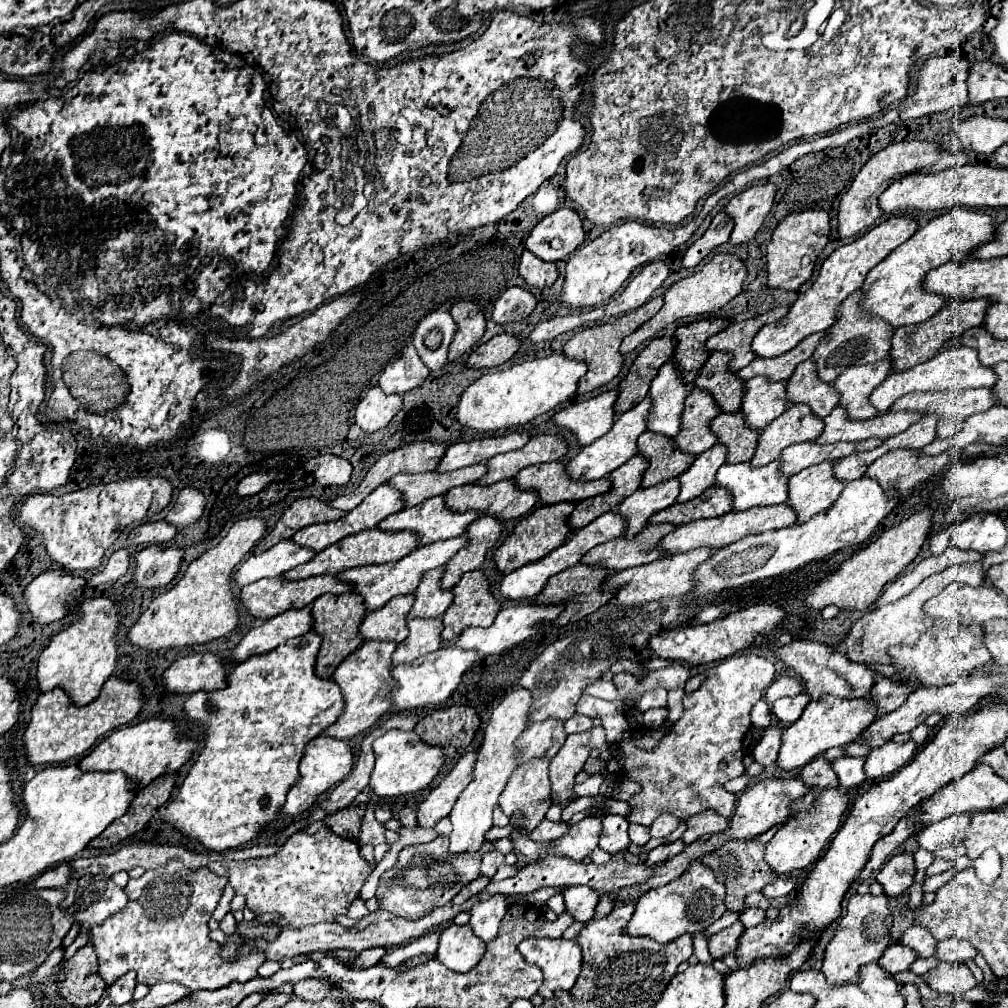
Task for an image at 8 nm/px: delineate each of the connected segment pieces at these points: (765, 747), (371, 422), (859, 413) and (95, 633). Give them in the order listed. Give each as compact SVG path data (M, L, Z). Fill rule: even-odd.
M768 727L764 731L762 741L754 749L754 761L756 763L768 767L776 761L776 755L778 755L778 749L780 749L780 735L782 735L782 731L778 727Z
M372 387L364 399L360 399L354 419L364 431L378 431L384 429L392 417L402 409L400 395L386 395L380 387Z
M886 357L884 361L878 361L872 365L848 367L834 381L836 391L840 391L842 395L840 405L848 409L850 419L860 421L860 419L872 419L878 415L878 411L872 407L868 397L888 375L892 375L892 359Z
M100 597L84 601L80 609L84 617L54 635L50 645L42 651L38 661L38 687L40 691L62 687L76 705L88 705L100 695L102 685L114 673L118 661L116 635L120 627L120 603Z

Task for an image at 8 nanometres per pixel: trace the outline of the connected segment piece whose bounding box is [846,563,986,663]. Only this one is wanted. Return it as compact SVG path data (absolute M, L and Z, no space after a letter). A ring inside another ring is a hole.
M962 563L962 565L954 565L944 569L942 573L930 575L928 579L924 579L914 591L910 591L906 597L898 599L896 603L884 605L880 609L870 611L868 615L860 617L852 629L850 635L846 639L846 655L850 661L856 663L888 663L888 649L894 645L912 645L928 627L932 627L932 617L928 617L924 613L924 603L938 595L946 585L950 585L952 581L960 581L964 585L970 587L982 587L986 577L984 577L984 569L982 563Z

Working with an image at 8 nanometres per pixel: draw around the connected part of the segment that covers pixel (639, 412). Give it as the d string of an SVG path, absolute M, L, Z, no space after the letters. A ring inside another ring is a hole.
M644 399L642 403L638 403L636 407L632 407L630 411L622 413L614 427L604 435L600 437L598 441L586 445L578 455L576 459L572 459L568 465L566 465L566 471L570 473L570 477L574 479L584 479L584 481L590 481L590 479L602 479L606 477L608 473L612 473L614 469L618 469L620 465L624 465L628 459L632 459L634 455L638 455L638 437L646 431L646 419L648 419L648 413L652 409L652 399Z

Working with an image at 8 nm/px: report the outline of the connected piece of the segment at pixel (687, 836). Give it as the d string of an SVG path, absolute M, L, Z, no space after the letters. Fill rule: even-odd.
M708 809L708 811L698 813L696 817L686 819L686 825L688 825L688 829L686 829L682 841L686 845L690 845L690 843L694 843L696 839L700 839L706 833L720 833L720 831L728 829L730 821L726 817L722 817L722 815L718 815L716 811Z

